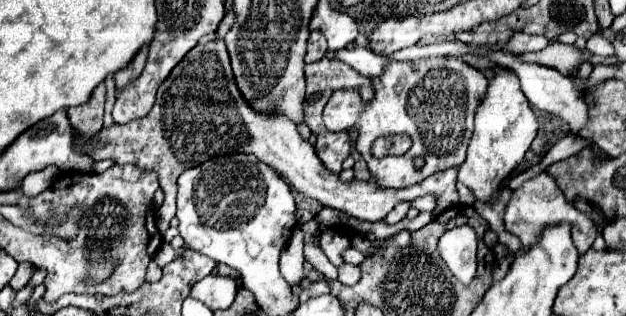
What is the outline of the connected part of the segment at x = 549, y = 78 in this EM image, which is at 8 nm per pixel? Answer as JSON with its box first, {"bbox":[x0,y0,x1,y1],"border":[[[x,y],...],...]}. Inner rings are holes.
{"bbox":[488,51,590,133],"border":[[[496,51],[496,53],[490,53],[488,59],[496,65],[504,65],[508,69],[512,69],[518,79],[520,79],[520,85],[522,85],[522,91],[526,95],[526,99],[536,107],[536,109],[542,109],[542,111],[548,111],[556,117],[560,117],[564,121],[564,125],[570,129],[570,133],[578,133],[582,127],[588,125],[590,121],[590,109],[584,101],[584,95],[582,91],[578,91],[572,83],[570,77],[564,77],[560,71],[556,69],[548,69],[544,65],[536,65],[536,63],[522,63],[520,59],[516,59],[512,53],[504,53],[504,51]]]}

